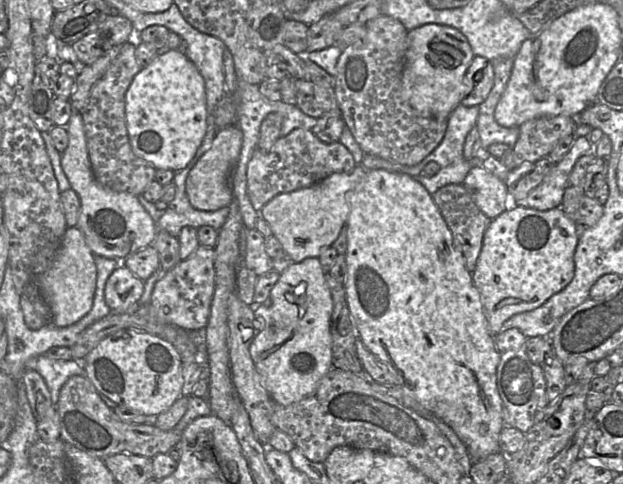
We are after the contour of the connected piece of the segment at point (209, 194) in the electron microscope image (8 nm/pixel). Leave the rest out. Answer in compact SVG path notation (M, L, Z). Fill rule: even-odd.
M228 126L218 130L210 149L191 169L186 180L186 192L191 205L203 211L216 211L228 207L234 199L232 172L239 160L243 142L243 132L238 126Z

